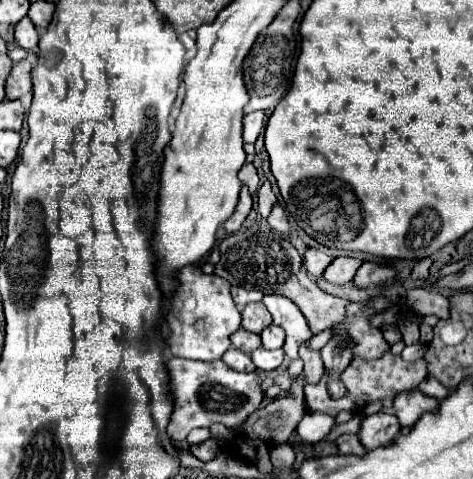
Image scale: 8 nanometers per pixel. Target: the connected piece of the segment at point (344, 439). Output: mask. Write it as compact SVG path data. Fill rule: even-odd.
M340 435L336 439L336 445L338 445L338 451L342 455L366 455L366 449L364 445L358 441L358 435Z

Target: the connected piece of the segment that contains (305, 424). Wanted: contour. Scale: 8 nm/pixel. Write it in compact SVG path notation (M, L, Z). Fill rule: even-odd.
M306 412L304 419L300 421L296 433L306 443L318 443L322 441L334 427L335 418L320 412Z

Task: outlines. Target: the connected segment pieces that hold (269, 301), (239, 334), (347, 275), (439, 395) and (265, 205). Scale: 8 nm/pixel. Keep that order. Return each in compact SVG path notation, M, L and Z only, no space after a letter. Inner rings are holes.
M266 295L262 303L268 307L274 325L280 325L286 331L286 343L282 347L285 355L291 359L299 358L298 345L312 337L310 327L306 325L306 317L302 317L302 311L282 295Z
M242 327L236 333L232 333L230 341L232 341L232 347L240 349L242 353L252 353L254 349L258 349L262 345L258 333L250 333L250 331L242 329Z
M336 257L324 271L324 279L328 279L334 285L346 285L354 279L362 263L364 261L360 257Z
M426 377L426 379L420 383L418 391L422 391L424 395L432 395L432 397L436 397L438 401L442 401L442 399L446 399L446 397L450 395L450 391L448 391L440 381L434 381L434 377Z
M264 181L264 185L258 191L258 213L262 217L268 217L276 203L278 203L278 199L276 199L272 187L270 187L270 181Z

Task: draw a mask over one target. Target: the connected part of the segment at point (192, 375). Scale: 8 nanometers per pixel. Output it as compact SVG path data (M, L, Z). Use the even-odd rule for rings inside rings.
M172 357L166 367L170 379L170 397L174 403L166 433L172 441L184 441L194 427L210 427L212 423L236 427L260 407L260 401L264 397L264 391L260 387L262 379L258 373L238 373L220 359L206 363Z

